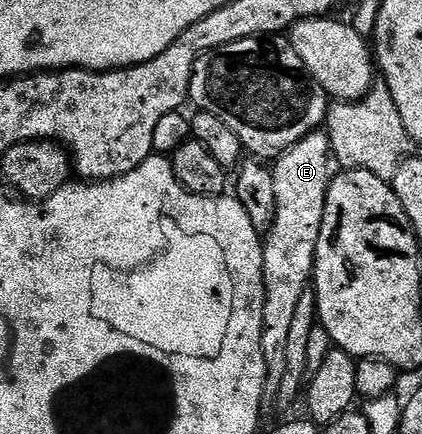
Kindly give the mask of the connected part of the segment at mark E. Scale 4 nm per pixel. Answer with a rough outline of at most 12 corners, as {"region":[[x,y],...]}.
{"region":[[323,130],[273,164],[277,214],[263,240],[263,398],[315,274],[331,143]]}

